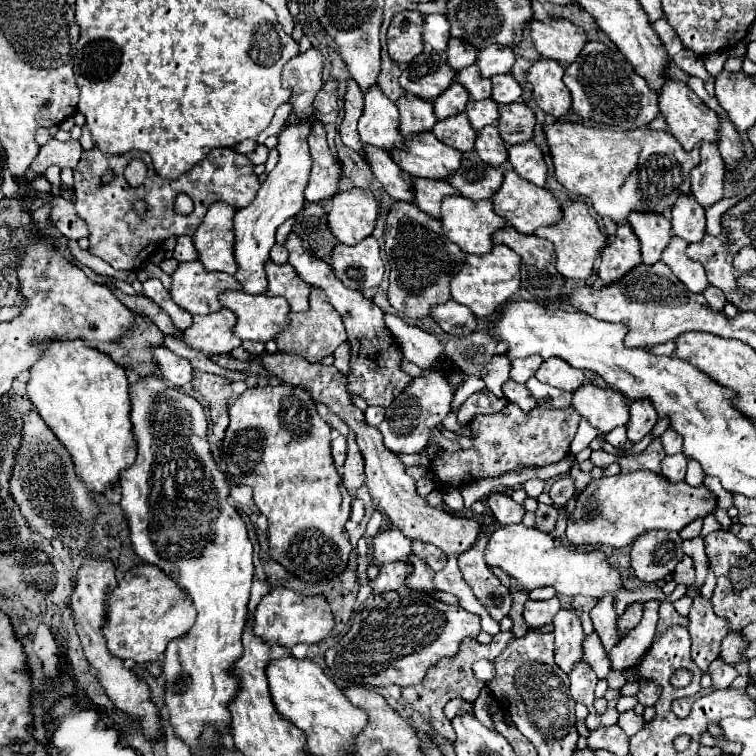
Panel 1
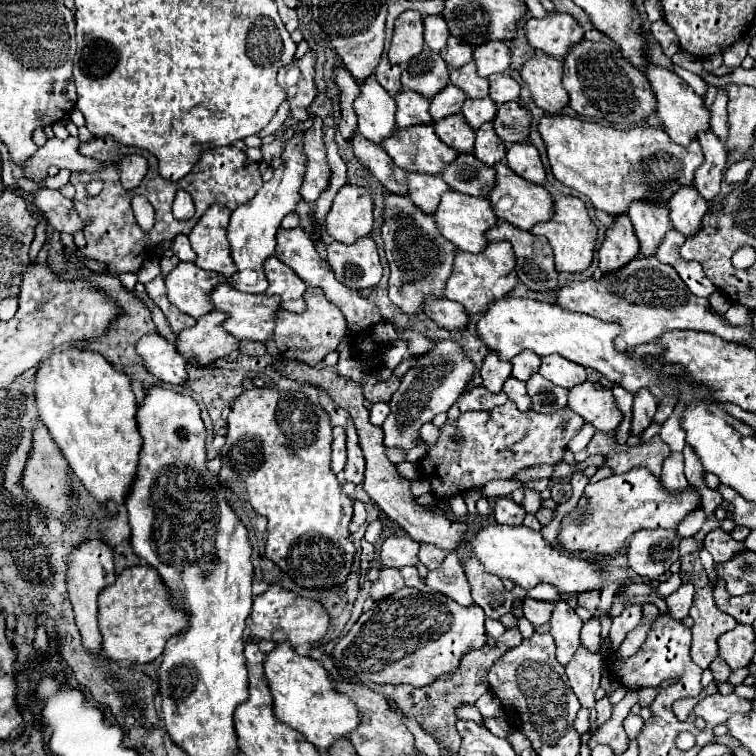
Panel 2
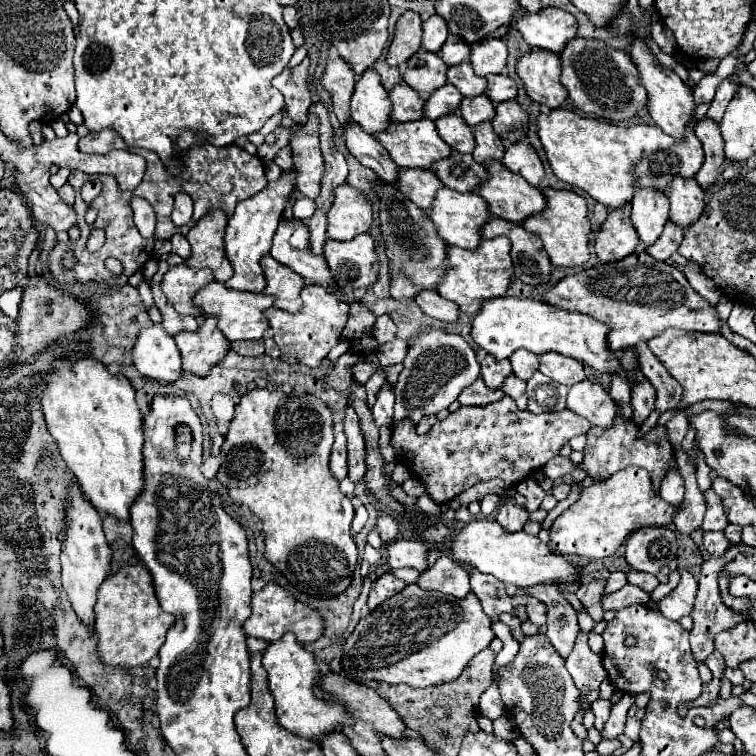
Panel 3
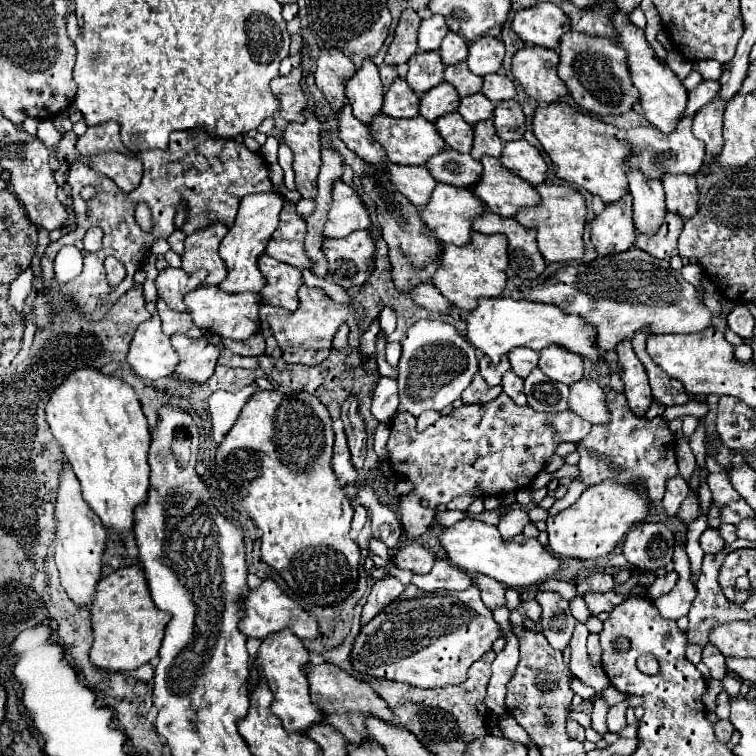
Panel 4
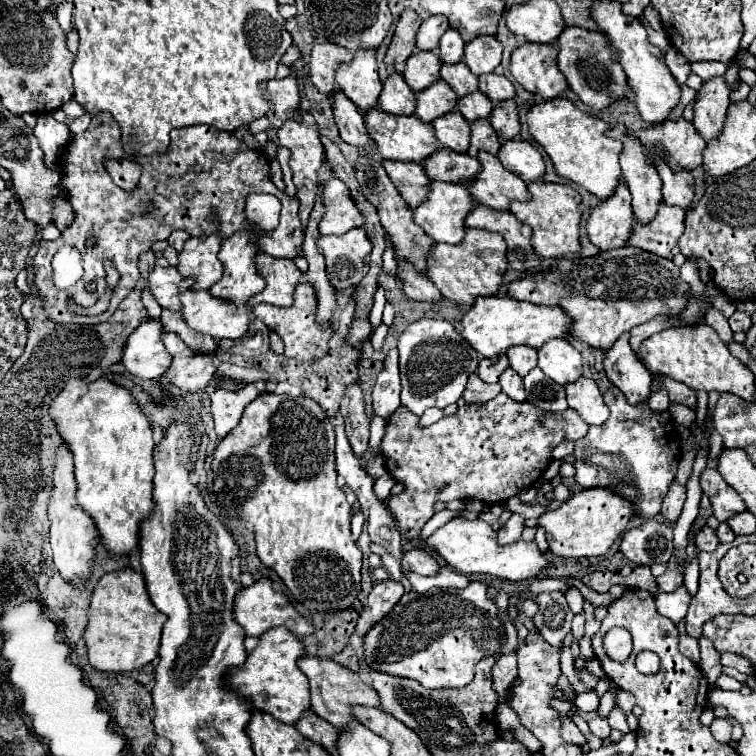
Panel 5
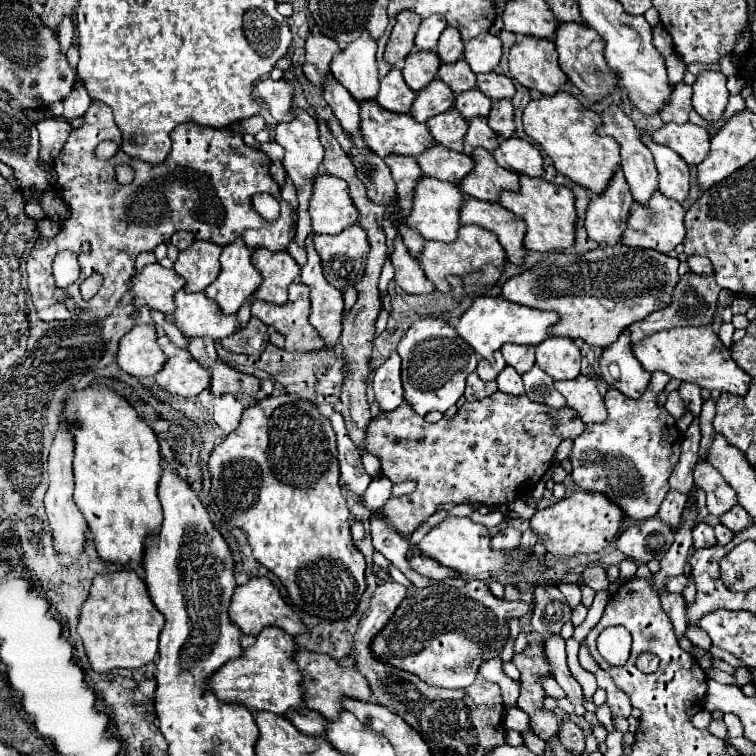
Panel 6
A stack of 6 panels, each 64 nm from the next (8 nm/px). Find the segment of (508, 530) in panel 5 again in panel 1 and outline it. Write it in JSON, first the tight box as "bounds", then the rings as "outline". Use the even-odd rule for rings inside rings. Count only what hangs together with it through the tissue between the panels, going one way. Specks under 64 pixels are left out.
{"bounds":[486,492,526,524],"outline":[[[500,492],[488,494],[486,506],[492,510],[492,514],[500,524],[520,524],[526,512],[524,506],[516,504],[508,494],[500,494]]]}

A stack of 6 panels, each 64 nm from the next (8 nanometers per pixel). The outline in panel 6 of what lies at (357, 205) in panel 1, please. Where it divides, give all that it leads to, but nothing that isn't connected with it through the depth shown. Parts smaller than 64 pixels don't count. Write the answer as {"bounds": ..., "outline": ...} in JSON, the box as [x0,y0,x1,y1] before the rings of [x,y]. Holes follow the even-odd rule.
{"bounds":[310,174,358,234],"outline":[[[322,174],[314,178],[314,194],[310,200],[310,220],[316,234],[338,234],[352,226],[358,218],[356,206],[348,194],[344,180]]]}

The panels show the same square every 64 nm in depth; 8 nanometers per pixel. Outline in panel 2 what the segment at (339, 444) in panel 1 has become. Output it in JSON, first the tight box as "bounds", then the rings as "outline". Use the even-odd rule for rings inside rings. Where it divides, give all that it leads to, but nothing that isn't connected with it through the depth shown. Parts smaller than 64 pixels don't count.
{"bounds":[332,428,346,474],"outline":[[[334,428],[334,442],[332,442],[332,472],[340,474],[346,464],[346,436],[344,428]]]}

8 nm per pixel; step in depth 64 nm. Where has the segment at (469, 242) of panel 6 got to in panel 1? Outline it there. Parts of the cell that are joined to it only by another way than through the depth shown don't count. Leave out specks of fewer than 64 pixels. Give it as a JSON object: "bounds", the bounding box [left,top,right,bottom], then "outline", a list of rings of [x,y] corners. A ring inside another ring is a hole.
{"bounds":[450,244,520,318],"outline":[[[498,244],[488,254],[482,256],[468,254],[464,258],[460,270],[452,276],[450,296],[454,302],[468,306],[476,318],[488,318],[502,304],[506,304],[518,288],[520,288],[520,258],[508,246]]]}

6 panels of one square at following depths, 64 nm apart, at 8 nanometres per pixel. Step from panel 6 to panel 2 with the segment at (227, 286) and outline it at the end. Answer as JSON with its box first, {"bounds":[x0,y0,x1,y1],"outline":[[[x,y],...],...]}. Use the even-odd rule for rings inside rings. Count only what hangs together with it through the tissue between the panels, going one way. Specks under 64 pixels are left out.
{"bounds":[228,134,304,294],"outline":[[[302,134],[294,136],[284,152],[282,152],[282,158],[284,158],[284,166],[278,168],[274,172],[274,178],[264,182],[264,186],[258,190],[258,194],[238,206],[232,216],[230,216],[230,224],[228,224],[228,242],[230,242],[230,254],[232,254],[232,260],[236,264],[236,274],[230,278],[230,284],[240,290],[240,292],[248,292],[248,294],[262,294],[266,288],[268,288],[268,282],[266,282],[266,276],[264,276],[264,260],[268,256],[274,254],[274,246],[276,246],[276,230],[280,228],[280,222],[282,218],[288,214],[288,212],[294,212],[298,200],[300,200],[300,184],[302,184],[302,178],[304,178],[304,152],[302,152],[302,144],[300,144],[300,138]]]}

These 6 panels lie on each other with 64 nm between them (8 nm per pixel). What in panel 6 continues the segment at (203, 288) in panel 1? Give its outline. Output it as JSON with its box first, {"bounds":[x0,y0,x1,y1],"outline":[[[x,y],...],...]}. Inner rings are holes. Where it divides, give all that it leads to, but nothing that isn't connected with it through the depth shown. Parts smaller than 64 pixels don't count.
{"bounds":[130,262,186,314],"outline":[[[158,262],[144,266],[130,280],[130,290],[134,300],[148,306],[150,310],[158,310],[170,314],[174,310],[174,292],[186,284],[182,276],[174,270],[162,268]]]}

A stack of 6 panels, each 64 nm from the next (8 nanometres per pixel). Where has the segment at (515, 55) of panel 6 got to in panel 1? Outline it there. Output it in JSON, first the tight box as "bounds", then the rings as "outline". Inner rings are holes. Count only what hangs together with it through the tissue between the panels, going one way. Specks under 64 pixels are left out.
{"bounds":[526,58,570,120],"outline":[[[546,58],[536,60],[526,74],[526,82],[530,82],[532,86],[536,104],[546,114],[552,114],[558,120],[564,118],[570,110],[570,92],[566,90],[562,76],[564,68],[558,62]]]}

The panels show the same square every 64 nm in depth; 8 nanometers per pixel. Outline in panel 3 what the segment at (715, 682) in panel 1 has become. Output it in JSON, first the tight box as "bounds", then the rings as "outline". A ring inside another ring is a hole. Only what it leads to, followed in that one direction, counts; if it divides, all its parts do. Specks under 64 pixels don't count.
{"bounds":[706,650,726,678],"outline":[[[714,650],[714,652],[706,658],[706,666],[712,670],[714,678],[722,678],[722,676],[724,676],[724,668],[726,668],[726,664],[724,664],[722,654],[718,654],[718,650]]]}

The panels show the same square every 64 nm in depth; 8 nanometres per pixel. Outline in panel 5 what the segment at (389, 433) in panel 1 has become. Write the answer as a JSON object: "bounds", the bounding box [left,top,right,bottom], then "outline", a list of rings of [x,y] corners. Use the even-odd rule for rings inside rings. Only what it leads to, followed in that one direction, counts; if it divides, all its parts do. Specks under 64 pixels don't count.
{"bounds":[398,318,478,412],"outline":[[[422,318],[412,322],[398,338],[400,378],[402,378],[402,406],[410,412],[424,412],[426,408],[446,408],[456,404],[466,388],[466,380],[478,368],[476,350],[456,332],[446,320]]]}

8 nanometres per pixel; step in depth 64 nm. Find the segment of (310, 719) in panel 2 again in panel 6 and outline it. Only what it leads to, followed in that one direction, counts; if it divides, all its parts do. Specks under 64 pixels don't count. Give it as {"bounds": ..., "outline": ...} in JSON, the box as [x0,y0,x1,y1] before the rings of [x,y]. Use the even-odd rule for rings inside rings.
{"bounds":[206,626,302,716],"outline":[[[266,626],[256,642],[242,652],[242,656],[228,660],[222,668],[218,668],[206,682],[208,690],[216,694],[222,702],[242,704],[252,710],[268,710],[278,716],[286,716],[290,708],[302,706],[302,676],[292,660],[296,650],[294,638],[286,634],[278,626]]]}

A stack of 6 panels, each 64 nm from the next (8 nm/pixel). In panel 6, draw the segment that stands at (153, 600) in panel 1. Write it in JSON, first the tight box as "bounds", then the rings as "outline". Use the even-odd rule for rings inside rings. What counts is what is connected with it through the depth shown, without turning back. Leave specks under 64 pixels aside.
{"bounds":[78,570,164,672],"outline":[[[118,570],[94,576],[90,594],[80,608],[78,634],[84,642],[90,666],[96,672],[112,668],[140,668],[158,654],[158,636],[164,616],[152,604],[146,584],[134,570]]]}

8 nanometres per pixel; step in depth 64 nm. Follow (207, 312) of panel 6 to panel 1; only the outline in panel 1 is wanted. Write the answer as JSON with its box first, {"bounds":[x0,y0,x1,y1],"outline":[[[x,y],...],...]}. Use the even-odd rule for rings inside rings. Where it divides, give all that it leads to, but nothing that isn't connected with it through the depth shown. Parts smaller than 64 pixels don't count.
{"bounds":[218,290,290,342],"outline":[[[226,290],[218,296],[222,308],[236,314],[232,332],[242,340],[268,342],[288,324],[290,306],[282,296],[246,294],[242,290]]]}

